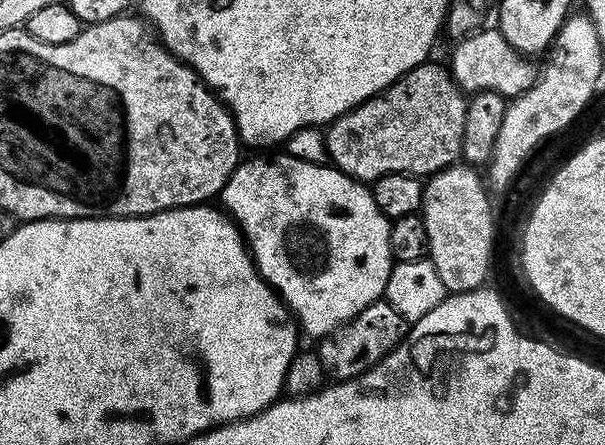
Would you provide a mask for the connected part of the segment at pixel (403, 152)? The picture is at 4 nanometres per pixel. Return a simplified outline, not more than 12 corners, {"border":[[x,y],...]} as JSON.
{"border":[[403,73],[331,122],[327,160],[365,183],[457,164],[466,93]]}

